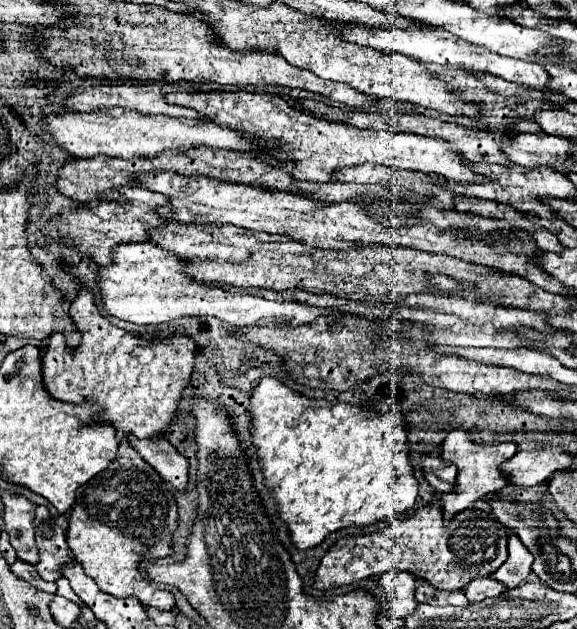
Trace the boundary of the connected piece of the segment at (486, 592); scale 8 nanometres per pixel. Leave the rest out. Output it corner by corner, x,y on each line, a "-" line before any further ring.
492,576
490,578
476,578
474,582
470,582
466,588
464,588
464,594
468,598
468,602
482,602
486,598
496,598
504,592
506,588
494,580

